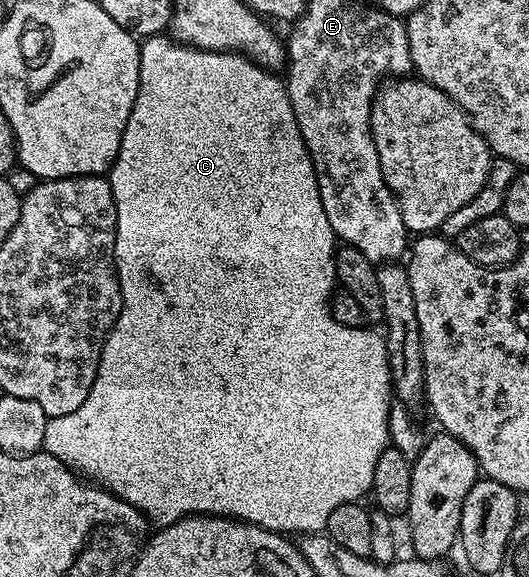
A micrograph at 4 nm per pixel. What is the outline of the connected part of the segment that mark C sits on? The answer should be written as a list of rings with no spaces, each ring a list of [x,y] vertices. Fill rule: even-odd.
[[[148,36],[140,42],[138,92],[132,105],[130,120],[126,120],[126,128],[122,132],[122,144],[118,148],[118,156],[106,175],[112,189],[114,208],[116,209],[114,252],[117,254],[120,250],[117,242],[160,242],[160,246],[164,246],[164,242],[168,242],[168,250],[160,250],[160,254],[156,254],[156,250],[152,250],[152,254],[144,254],[144,250],[140,250],[140,254],[136,254],[136,258],[152,258],[152,262],[148,262],[148,266],[116,266],[116,275],[120,281],[120,286],[128,286],[128,290],[120,290],[122,296],[120,315],[117,316],[115,324],[112,325],[108,335],[104,338],[104,346],[100,349],[98,372],[94,376],[90,396],[86,396],[86,400],[82,400],[81,406],[74,408],[74,412],[66,412],[66,416],[48,419],[43,453],[62,460],[62,464],[66,464],[71,470],[76,471],[77,475],[103,486],[112,494],[126,500],[126,504],[142,511],[144,517],[156,528],[169,526],[178,520],[189,518],[192,514],[214,514],[221,518],[236,518],[240,522],[249,522],[267,530],[274,530],[281,536],[293,536],[292,534],[300,536],[323,531],[327,527],[330,512],[334,512],[334,508],[342,508],[342,504],[360,502],[363,499],[363,494],[365,496],[371,491],[378,456],[382,456],[382,452],[389,449],[390,446],[388,441],[388,411],[394,389],[392,387],[391,372],[380,370],[380,346],[385,342],[384,336],[383,333],[376,331],[375,334],[374,331],[368,330],[372,328],[347,326],[346,324],[338,324],[338,320],[334,320],[332,296],[338,286],[336,281],[338,239],[336,233],[330,228],[330,220],[326,220],[326,212],[322,208],[322,196],[318,188],[314,164],[310,160],[310,152],[300,135],[300,129],[294,116],[294,108],[288,99],[287,85],[281,79],[279,82],[276,77],[277,75],[273,71],[264,69],[264,67],[252,61],[251,58],[246,58],[242,54],[222,50],[199,50],[193,46],[186,46],[183,42],[177,42],[168,36]],[[188,250],[192,250],[192,382],[180,382],[180,414],[172,414],[172,394],[176,394],[176,378],[180,378],[180,374],[176,374],[176,366],[180,366],[180,290],[184,290],[184,286],[188,286],[188,282],[184,282],[184,266],[180,266],[180,262],[176,262],[176,258],[172,258],[172,254],[188,254]]]

